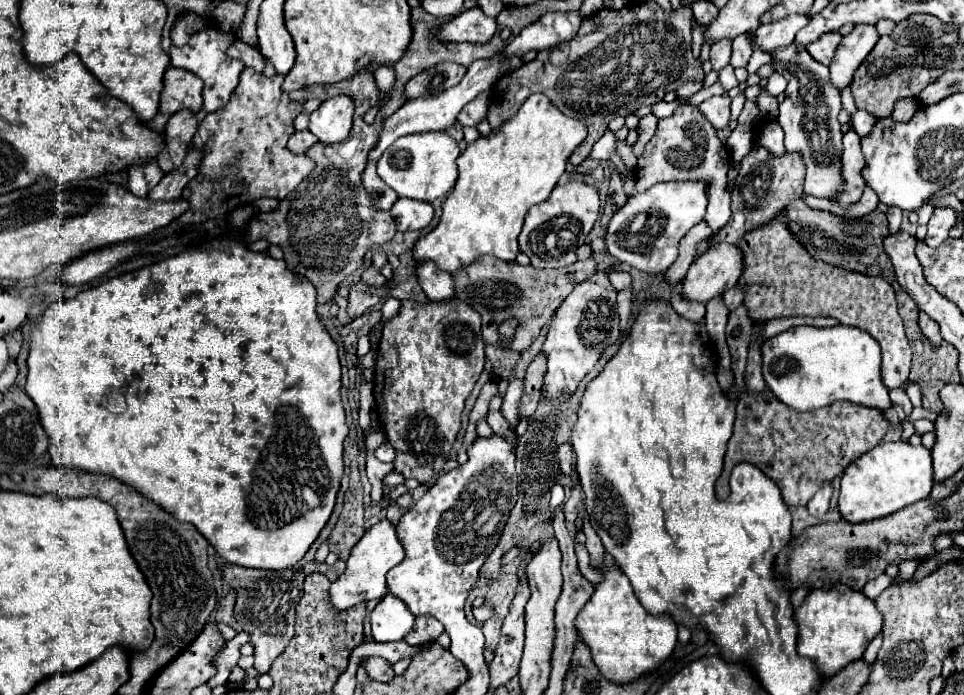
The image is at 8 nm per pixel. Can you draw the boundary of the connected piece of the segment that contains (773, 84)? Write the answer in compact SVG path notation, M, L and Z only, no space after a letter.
M772 73L770 77L768 77L768 93L770 95L774 95L774 97L778 97L780 93L784 93L784 89L786 89L786 79L780 75L780 73Z

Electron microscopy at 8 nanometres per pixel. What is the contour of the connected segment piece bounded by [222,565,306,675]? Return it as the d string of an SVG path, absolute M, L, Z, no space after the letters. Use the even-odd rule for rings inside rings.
M226 565L222 569L222 575L238 593L234 617L238 623L242 623L244 631L250 633L250 643L256 649L254 669L258 671L258 675L264 675L268 673L272 661L278 655L282 655L282 651L294 637L294 611L300 601L300 591L306 575L302 569L264 571L264 569L246 569L238 565Z

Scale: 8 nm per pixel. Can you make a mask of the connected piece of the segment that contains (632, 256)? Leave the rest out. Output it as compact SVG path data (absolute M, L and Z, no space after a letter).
M706 181L656 183L644 193L632 195L612 217L606 229L606 247L612 257L646 273L664 273L678 257L680 239L706 215Z

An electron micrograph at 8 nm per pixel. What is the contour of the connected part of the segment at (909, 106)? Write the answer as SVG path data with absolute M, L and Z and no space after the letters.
M900 99L894 107L892 119L898 123L908 123L914 117L914 113L918 111L918 105L920 103L916 103L916 99Z

